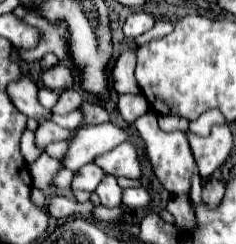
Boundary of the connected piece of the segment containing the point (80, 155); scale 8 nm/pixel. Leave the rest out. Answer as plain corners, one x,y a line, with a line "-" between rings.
114,123
102,125
82,125
76,129
76,135
70,139
70,149
62,161
66,169
82,169
88,163
94,163
96,157
112,151
128,139
128,133

